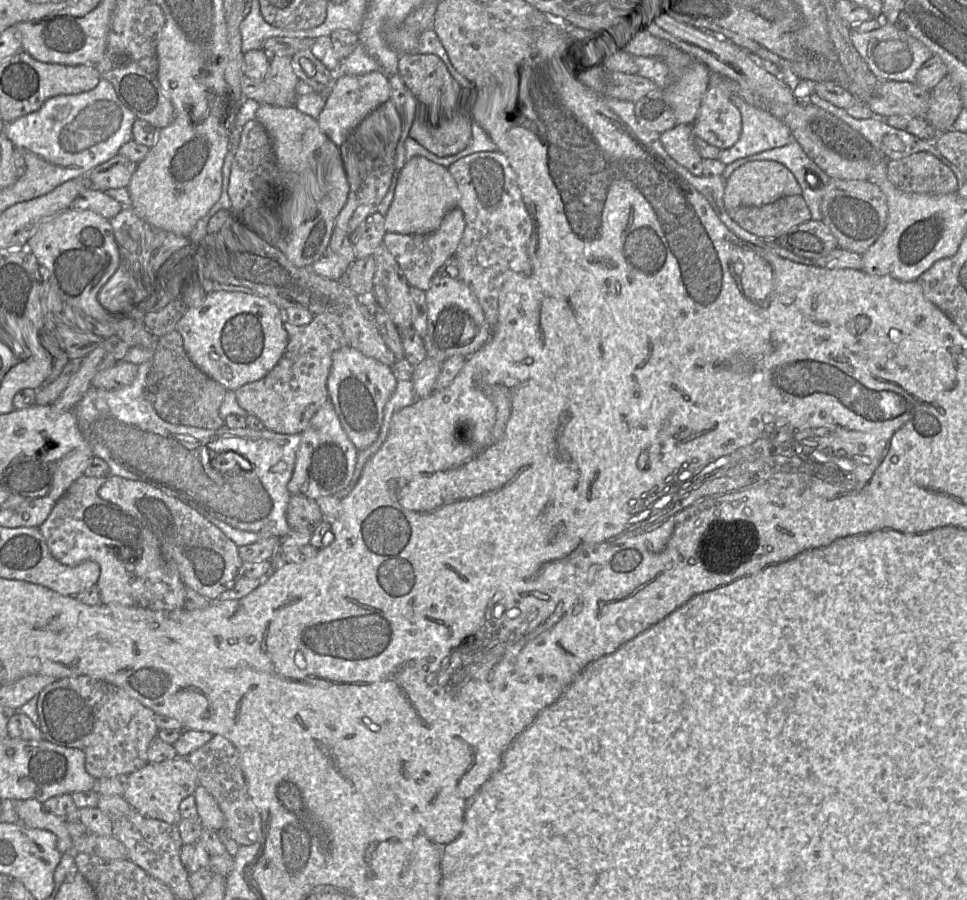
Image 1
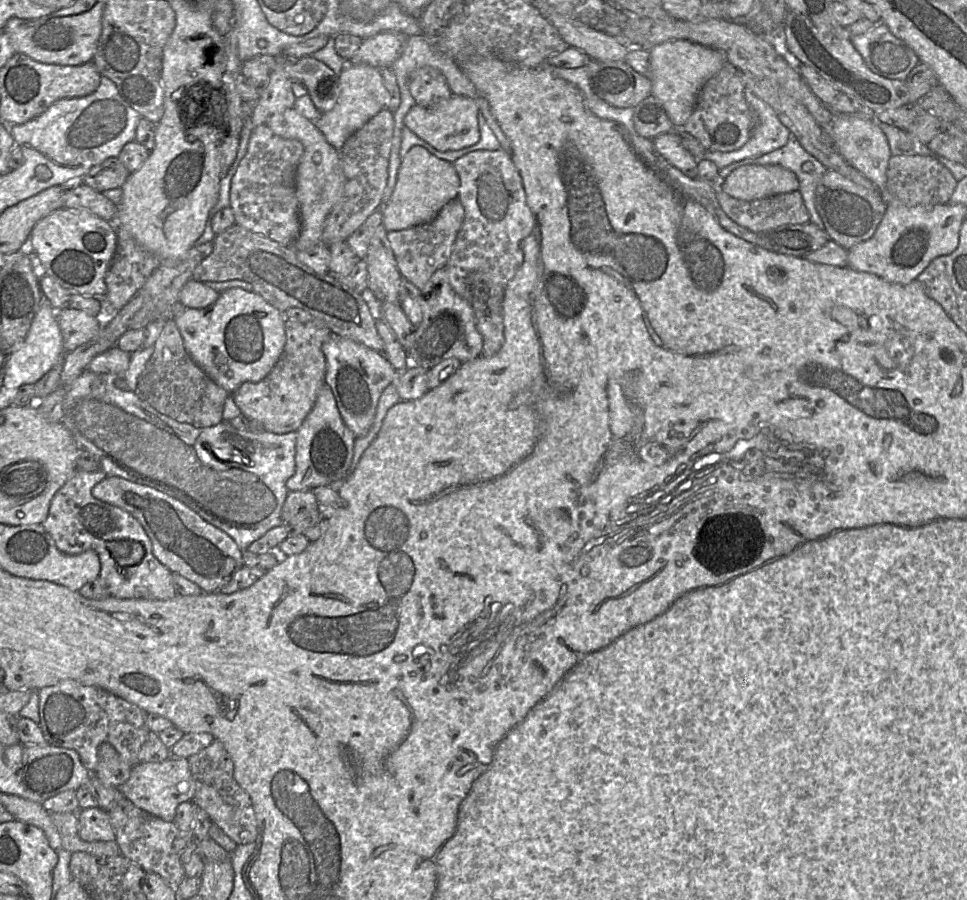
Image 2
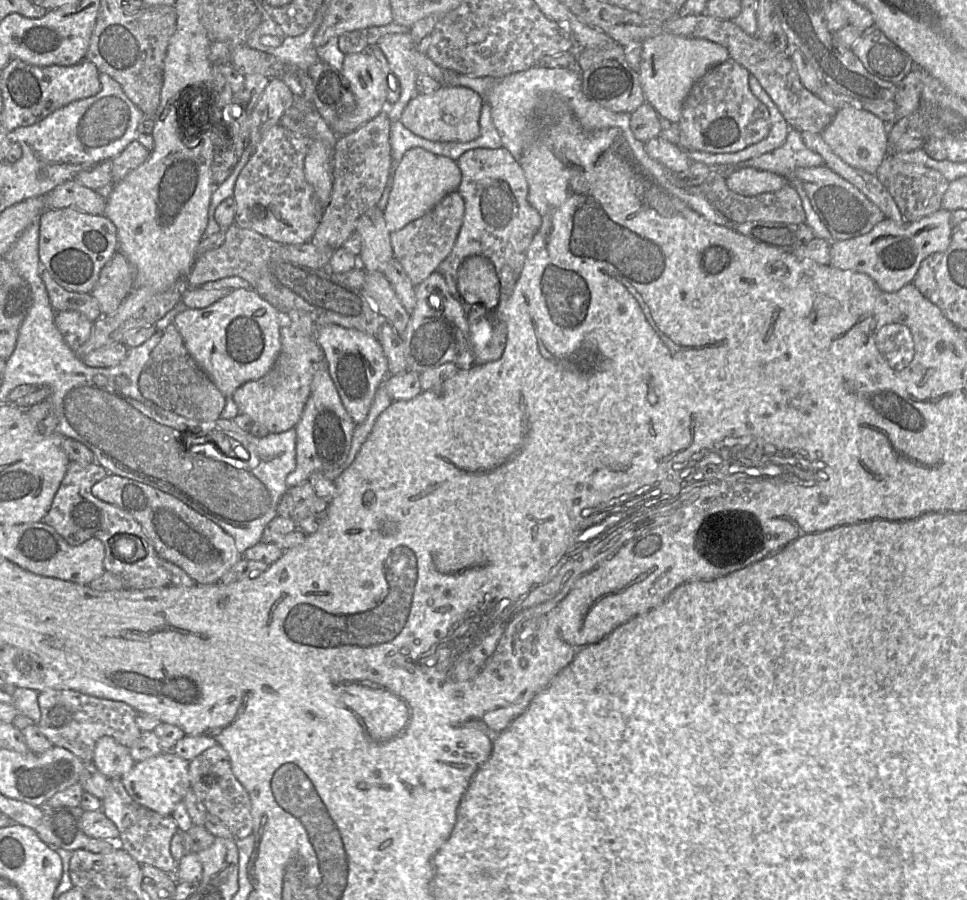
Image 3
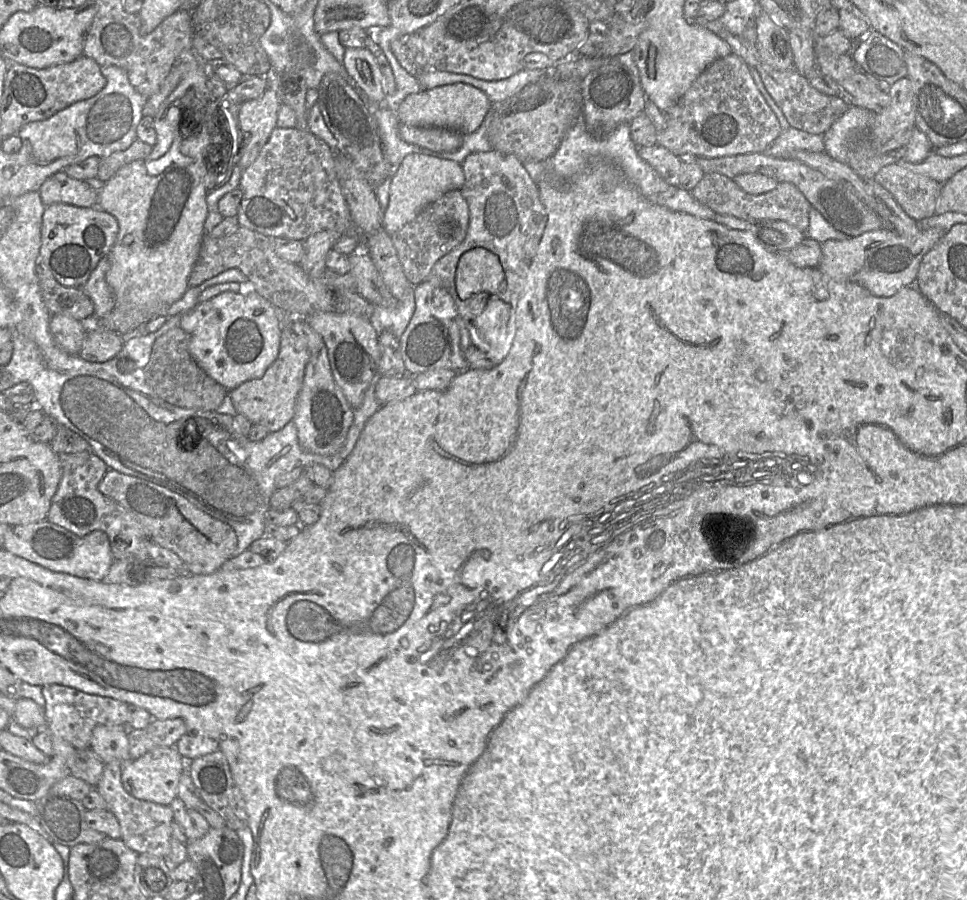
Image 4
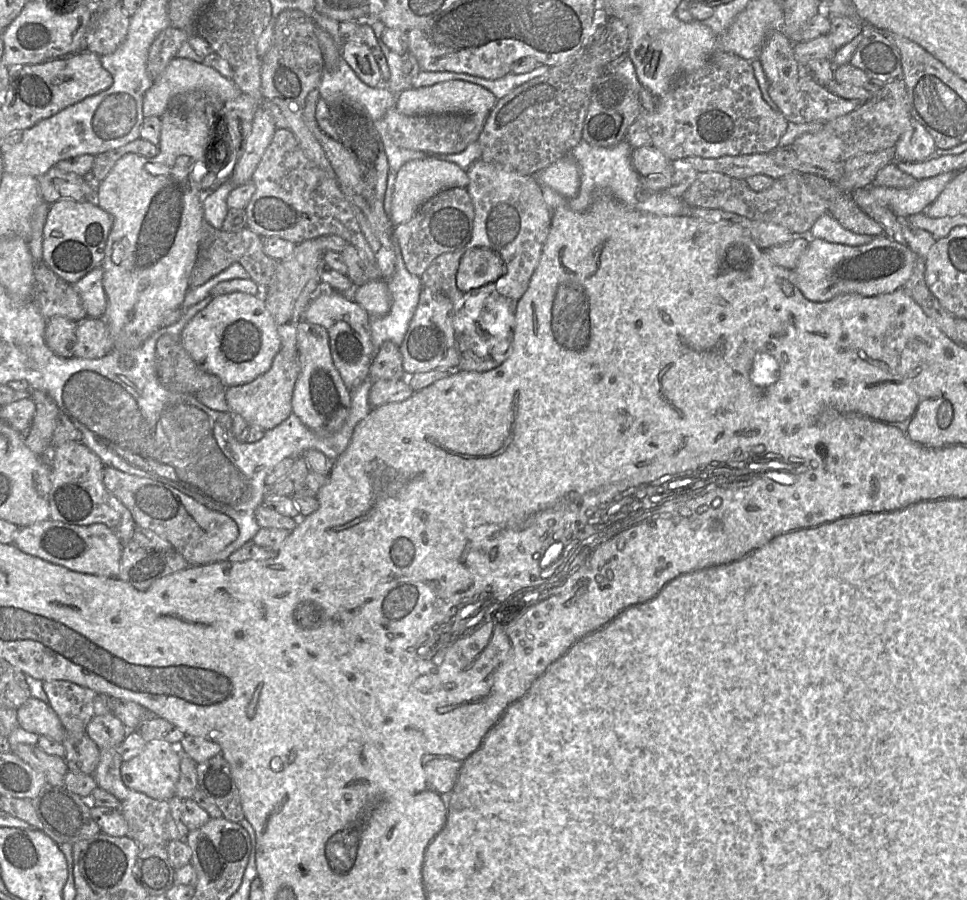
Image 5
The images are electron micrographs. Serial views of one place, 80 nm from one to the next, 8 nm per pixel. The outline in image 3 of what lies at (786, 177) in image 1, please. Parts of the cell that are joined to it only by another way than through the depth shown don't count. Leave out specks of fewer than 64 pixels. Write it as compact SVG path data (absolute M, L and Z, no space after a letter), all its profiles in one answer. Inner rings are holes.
M747 166L738 168L725 179L728 188L742 196L757 196L774 192L789 183L784 176Z

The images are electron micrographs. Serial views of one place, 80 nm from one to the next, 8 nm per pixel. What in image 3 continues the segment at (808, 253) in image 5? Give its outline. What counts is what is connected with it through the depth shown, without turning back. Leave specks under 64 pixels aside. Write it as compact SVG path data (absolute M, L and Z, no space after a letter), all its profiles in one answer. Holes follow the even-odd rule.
M939 209L915 222L897 224L884 218L867 234L842 241L832 241L830 257L833 267L869 275L883 292L896 292L912 283L922 261L931 254L945 251L951 241L951 212Z

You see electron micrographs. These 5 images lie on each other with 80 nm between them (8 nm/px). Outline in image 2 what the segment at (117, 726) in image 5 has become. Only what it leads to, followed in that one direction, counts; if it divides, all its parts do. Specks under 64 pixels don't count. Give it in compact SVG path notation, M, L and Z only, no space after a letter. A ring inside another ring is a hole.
M103 742L99 745L95 774L105 786L119 788L129 779L131 771L132 767L121 759L112 744Z

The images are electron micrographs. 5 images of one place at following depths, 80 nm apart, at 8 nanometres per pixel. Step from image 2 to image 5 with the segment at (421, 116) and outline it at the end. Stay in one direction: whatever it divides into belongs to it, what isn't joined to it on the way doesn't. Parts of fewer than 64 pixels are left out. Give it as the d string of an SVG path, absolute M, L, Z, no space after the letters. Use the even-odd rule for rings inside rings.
M450 80L432 86L405 89L398 94L395 108L399 113L408 116L446 113L488 116L497 101L494 94L482 86L461 80Z

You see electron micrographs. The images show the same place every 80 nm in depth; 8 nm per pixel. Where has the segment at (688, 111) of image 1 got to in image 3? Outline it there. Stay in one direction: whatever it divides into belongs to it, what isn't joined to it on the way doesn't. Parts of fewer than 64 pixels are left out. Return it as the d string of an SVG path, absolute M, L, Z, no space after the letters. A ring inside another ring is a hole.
M663 33L644 40L641 43L641 61L637 72L646 102L660 117L678 123L683 103L692 86L711 68L728 59L727 48L706 39Z

